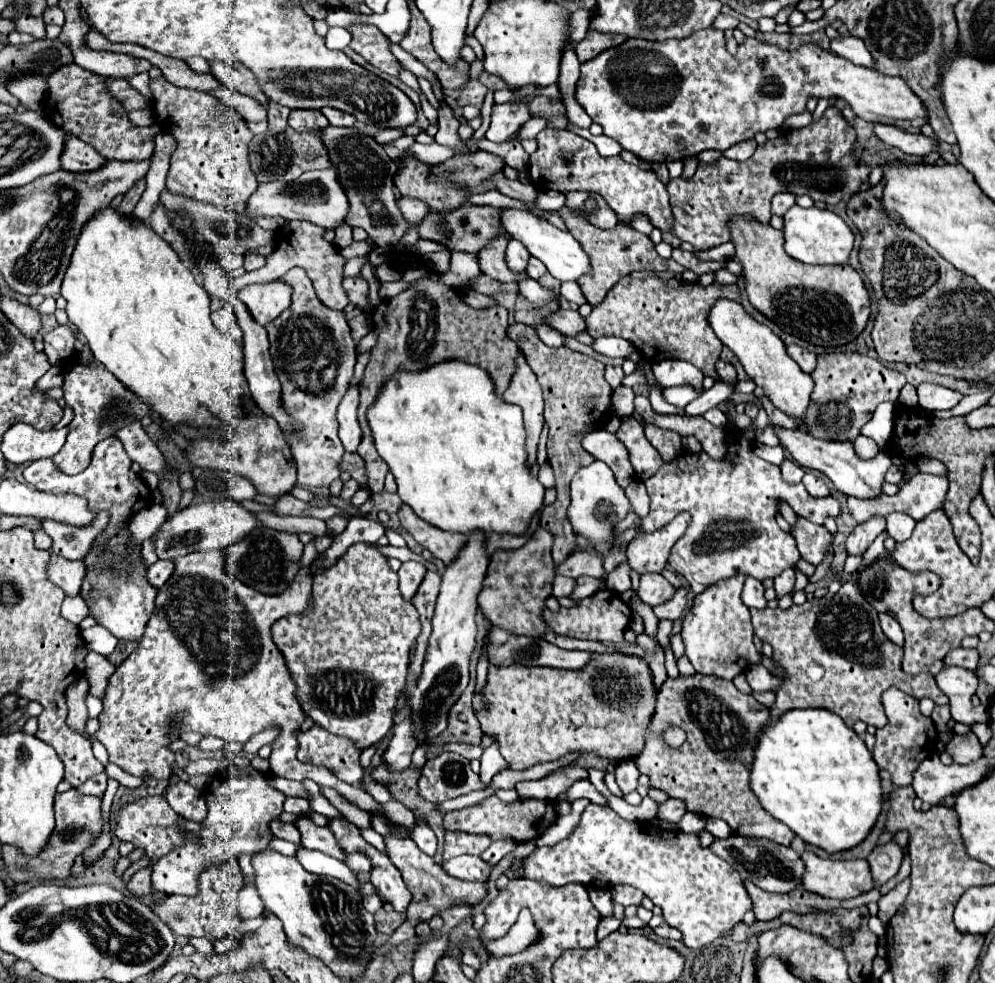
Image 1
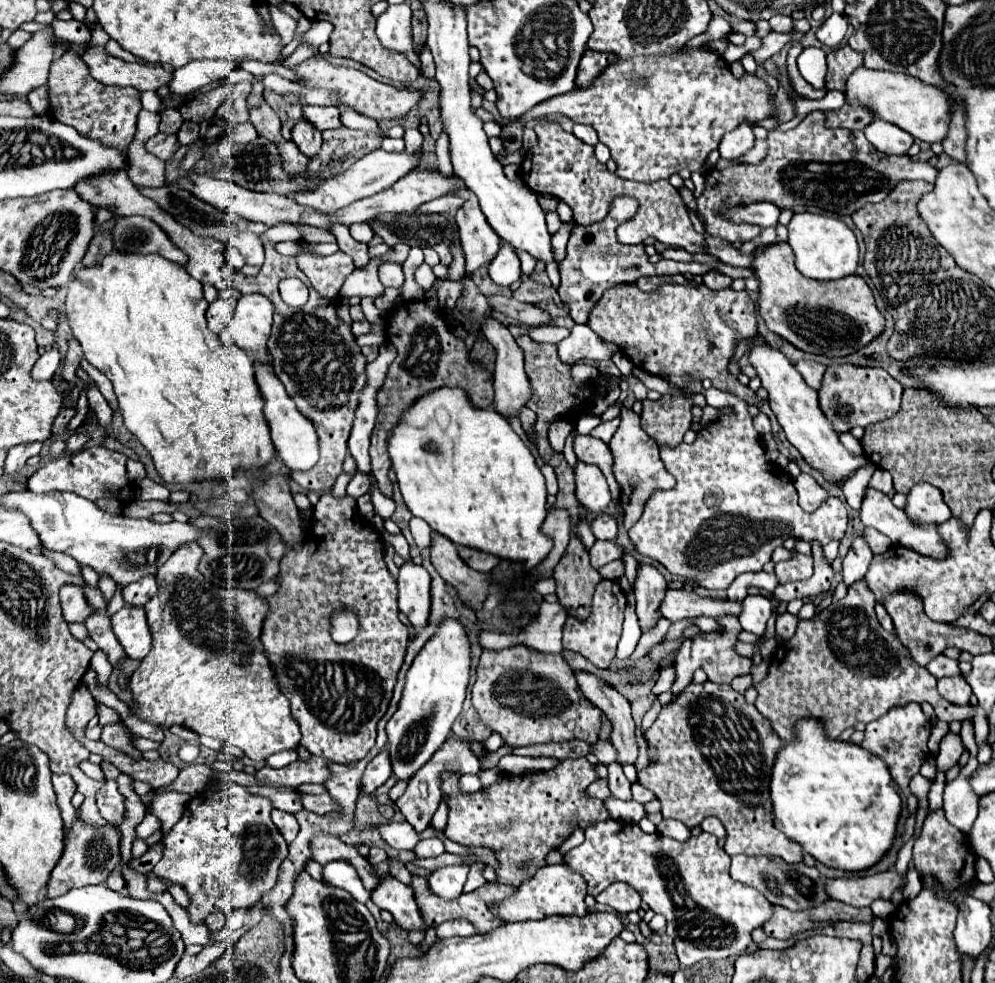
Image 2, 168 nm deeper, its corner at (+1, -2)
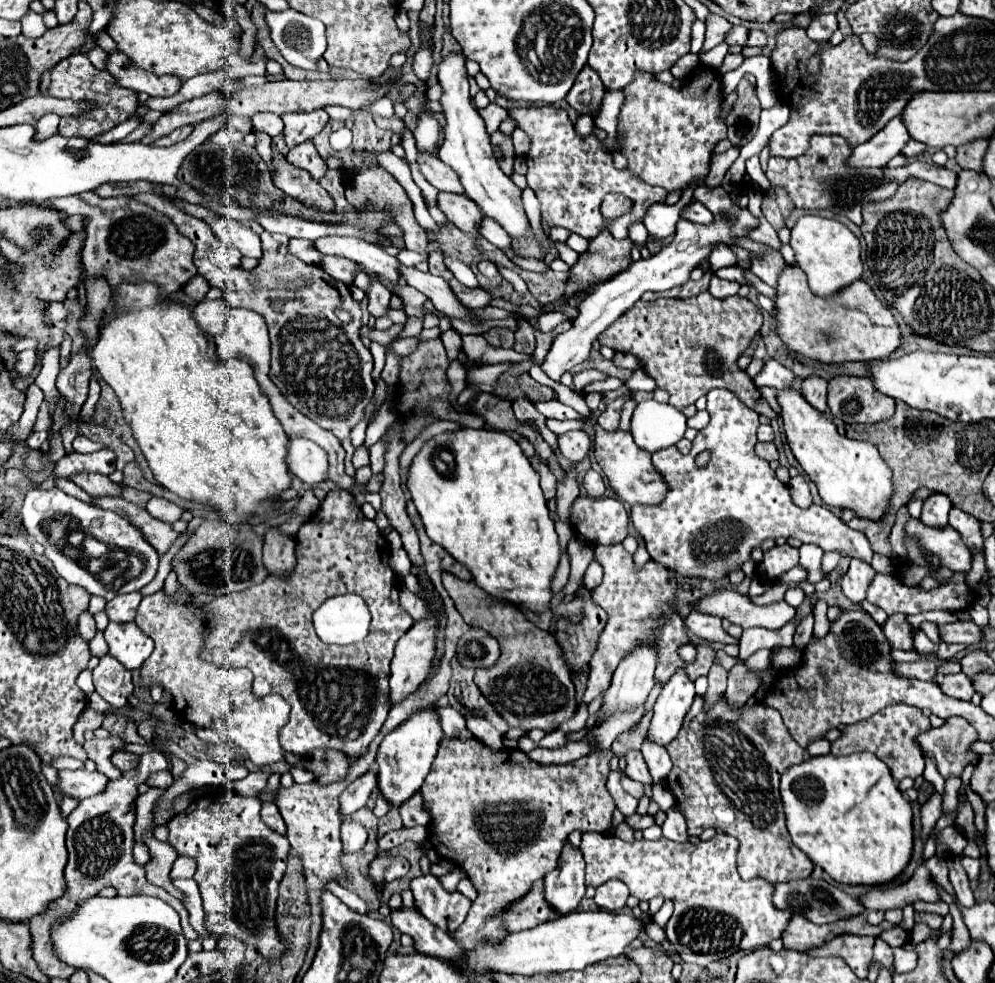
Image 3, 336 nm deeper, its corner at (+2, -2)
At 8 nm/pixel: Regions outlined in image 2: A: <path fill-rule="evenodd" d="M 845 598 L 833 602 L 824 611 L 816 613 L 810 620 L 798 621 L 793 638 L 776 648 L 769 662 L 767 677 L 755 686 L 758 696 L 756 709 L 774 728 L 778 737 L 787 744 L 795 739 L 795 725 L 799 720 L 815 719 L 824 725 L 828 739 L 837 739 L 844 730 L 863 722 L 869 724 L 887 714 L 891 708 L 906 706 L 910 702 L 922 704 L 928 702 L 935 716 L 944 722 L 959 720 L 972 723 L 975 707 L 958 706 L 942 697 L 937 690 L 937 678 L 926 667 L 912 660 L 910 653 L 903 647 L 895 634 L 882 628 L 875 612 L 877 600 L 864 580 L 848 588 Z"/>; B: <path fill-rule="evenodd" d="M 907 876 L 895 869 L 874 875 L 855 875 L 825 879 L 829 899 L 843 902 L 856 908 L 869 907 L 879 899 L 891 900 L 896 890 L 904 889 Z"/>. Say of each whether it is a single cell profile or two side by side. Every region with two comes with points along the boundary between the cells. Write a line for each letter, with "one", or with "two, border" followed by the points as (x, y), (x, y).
A: one
B: one

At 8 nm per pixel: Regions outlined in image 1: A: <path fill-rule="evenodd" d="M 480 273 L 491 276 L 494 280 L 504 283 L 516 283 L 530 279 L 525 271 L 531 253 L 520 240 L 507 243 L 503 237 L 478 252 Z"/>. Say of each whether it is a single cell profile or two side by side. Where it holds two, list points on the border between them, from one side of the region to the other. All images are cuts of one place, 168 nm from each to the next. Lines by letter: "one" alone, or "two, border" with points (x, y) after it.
A: two, border (508, 243), (505, 248), (506, 265), (516, 272), (524, 270)

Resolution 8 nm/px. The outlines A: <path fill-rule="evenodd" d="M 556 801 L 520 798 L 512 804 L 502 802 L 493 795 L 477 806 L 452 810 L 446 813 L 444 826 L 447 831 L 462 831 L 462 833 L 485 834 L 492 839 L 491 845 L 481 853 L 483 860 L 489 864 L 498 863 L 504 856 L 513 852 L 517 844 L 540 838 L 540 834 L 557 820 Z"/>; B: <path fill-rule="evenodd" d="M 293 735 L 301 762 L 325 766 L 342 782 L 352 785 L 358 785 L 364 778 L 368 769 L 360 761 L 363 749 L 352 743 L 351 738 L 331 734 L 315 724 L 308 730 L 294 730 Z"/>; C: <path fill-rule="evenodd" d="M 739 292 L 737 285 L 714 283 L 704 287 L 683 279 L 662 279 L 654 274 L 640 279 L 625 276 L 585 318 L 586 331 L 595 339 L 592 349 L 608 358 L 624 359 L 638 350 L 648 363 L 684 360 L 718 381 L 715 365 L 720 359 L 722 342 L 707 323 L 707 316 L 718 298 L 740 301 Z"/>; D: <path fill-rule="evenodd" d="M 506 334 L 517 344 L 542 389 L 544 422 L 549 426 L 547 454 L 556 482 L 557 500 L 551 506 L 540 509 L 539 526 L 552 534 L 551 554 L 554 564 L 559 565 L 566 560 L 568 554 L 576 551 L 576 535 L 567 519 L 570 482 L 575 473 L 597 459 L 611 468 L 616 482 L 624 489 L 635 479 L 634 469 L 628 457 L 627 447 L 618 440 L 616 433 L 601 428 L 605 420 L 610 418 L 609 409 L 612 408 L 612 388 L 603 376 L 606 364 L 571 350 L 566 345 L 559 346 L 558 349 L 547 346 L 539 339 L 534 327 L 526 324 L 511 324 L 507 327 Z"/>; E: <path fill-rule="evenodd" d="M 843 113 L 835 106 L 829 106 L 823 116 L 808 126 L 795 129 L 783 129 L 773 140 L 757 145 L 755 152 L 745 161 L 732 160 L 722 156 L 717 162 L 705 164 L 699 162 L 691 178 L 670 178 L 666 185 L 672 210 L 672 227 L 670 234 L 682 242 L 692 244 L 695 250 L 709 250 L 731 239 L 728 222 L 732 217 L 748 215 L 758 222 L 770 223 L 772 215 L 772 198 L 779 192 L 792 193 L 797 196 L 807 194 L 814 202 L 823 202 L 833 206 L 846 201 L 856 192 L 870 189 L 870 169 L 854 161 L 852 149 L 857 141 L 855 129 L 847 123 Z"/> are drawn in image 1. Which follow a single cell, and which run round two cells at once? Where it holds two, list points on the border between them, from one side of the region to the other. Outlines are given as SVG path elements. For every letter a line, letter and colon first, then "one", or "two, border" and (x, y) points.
A: two, border (492, 841), (498, 837), (512, 837), (519, 842)
B: one
C: two, border (595, 339), (599, 336), (624, 337), (636, 349)
D: two, border (600, 427), (592, 429), (581, 439), (581, 445), (595, 458)
E: one

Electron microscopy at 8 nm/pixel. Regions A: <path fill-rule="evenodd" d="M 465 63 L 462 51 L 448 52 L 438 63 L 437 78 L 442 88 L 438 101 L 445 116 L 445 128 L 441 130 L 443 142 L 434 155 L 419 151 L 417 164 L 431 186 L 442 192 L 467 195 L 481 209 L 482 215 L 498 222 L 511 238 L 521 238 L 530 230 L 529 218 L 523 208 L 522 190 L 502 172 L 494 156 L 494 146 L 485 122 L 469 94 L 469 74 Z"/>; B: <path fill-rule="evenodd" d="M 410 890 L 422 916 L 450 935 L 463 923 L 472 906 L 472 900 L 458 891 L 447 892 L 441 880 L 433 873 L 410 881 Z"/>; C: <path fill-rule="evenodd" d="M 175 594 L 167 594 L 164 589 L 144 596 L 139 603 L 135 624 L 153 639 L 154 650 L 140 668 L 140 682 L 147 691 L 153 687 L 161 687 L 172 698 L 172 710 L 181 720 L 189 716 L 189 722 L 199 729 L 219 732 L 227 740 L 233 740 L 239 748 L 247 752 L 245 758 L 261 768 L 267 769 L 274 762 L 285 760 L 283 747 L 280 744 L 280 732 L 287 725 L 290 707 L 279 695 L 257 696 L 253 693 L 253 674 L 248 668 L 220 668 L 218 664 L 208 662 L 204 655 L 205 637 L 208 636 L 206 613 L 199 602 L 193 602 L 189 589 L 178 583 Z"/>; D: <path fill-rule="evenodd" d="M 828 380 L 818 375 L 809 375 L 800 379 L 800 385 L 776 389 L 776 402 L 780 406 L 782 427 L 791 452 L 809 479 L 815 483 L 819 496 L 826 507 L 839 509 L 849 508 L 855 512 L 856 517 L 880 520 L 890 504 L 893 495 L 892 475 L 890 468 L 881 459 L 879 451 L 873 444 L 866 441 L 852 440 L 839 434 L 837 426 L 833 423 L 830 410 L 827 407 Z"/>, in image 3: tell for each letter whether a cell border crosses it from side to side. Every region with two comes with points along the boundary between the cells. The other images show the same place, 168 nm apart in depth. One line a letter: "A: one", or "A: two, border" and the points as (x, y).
A: two, border (437, 153), (437, 156), (458, 177), (464, 193)
B: one
C: one
D: two, border (799, 386), (800, 393), (814, 407), (829, 415)

